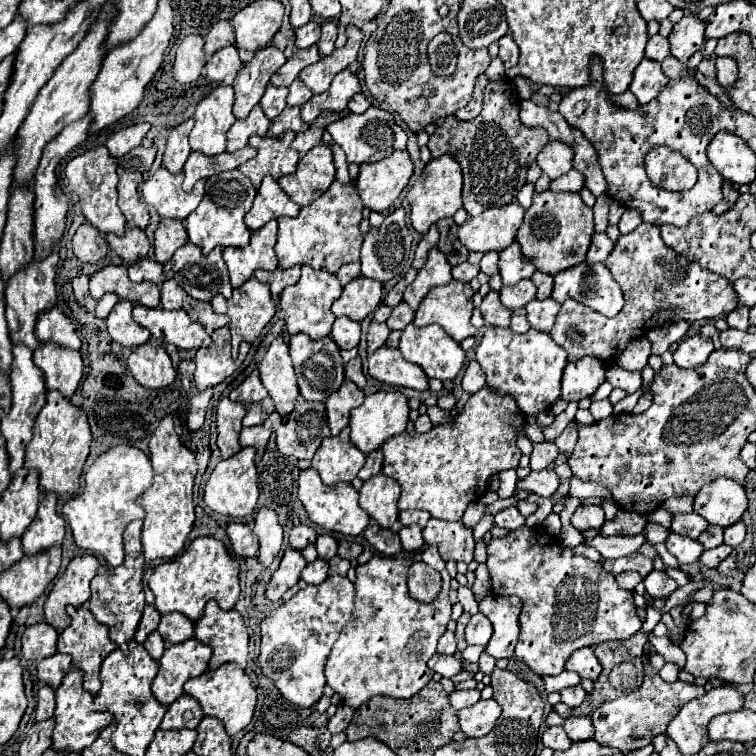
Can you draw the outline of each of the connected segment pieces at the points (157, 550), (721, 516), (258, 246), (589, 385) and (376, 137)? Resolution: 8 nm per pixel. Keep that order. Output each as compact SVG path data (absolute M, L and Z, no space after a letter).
M166 415L158 429L154 431L152 439L150 439L150 461L154 467L154 483L152 487L142 493L142 497L138 497L138 503L144 507L146 517L144 517L144 525L142 525L142 547L144 547L144 557L146 559L170 559L176 557L184 543L188 533L192 531L192 523L194 523L194 503L192 503L192 487L194 487L194 477L196 477L196 459L194 453L188 451L176 431L174 431L174 423L172 423L172 415Z
M714 479L704 485L694 499L694 511L708 523L728 527L736 523L748 507L748 497L742 485L732 479Z
M273 219L262 229L252 233L250 243L244 249L242 247L224 249L224 261L230 271L232 287L240 287L242 283L246 283L256 269L274 271L278 268L278 257L274 251L276 233L278 233L278 222Z
M584 357L564 367L560 399L566 403L590 397L606 381L606 367L596 357Z
M368 107L368 111L360 115L346 113L342 119L330 123L328 131L332 139L344 149L348 163L356 163L356 165L380 161L392 155L394 151L406 151L406 145L408 145L408 135L396 125L392 113L380 107Z

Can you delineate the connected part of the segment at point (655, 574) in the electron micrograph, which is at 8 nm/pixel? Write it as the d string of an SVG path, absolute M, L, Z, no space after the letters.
M652 569L650 575L646 575L644 579L644 587L646 593L650 593L652 597L668 597L676 589L676 583L666 575L666 571Z

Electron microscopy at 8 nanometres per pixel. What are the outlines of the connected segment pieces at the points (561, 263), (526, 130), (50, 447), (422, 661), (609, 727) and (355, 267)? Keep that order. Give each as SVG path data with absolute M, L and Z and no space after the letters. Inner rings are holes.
M544 191L534 195L534 203L524 215L516 241L520 243L524 257L532 259L538 271L556 275L586 259L592 233L594 233L592 209L584 205L578 193Z
M506 79L488 81L486 95L484 95L484 109L476 119L460 121L456 115L450 115L448 119L444 119L438 125L436 133L430 135L428 149L430 149L432 157L440 157L446 153L460 163L462 175L464 175L462 201L464 201L464 209L472 217L482 215L486 209L492 209L492 207L504 207L504 205L516 203L516 195L526 183L528 167L534 163L538 151L542 151L542 147L548 143L548 133L544 129L538 129L538 127L524 127L518 113L520 113L520 99L514 91L512 81L506 81Z
M46 395L46 405L38 413L32 433L34 433L34 437L26 447L24 467L38 471L40 491L42 493L56 493L56 495L74 495L74 493L78 493L82 467L84 467L84 461L88 457L88 449L90 449L90 441L92 441L90 425L88 425L88 419L86 419L84 411L80 407L74 407L68 399L60 399L60 395Z
M426 547L414 557L374 555L368 563L356 567L356 609L348 627L340 633L326 661L326 683L342 697L342 703L358 709L374 695L410 699L434 675L426 665L436 653L436 643L450 621L452 603L448 601L450 575L446 561L436 547ZM414 561L424 561L442 575L442 591L430 605L414 601L408 595L406 573Z
M644 659L644 681L642 681L642 685L624 697L602 703L592 713L592 723L596 729L594 739L600 745L620 749L622 753L646 747L646 745L650 745L652 737L666 733L668 723L676 717L676 713L680 711L680 707L684 707L684 703L688 703L696 697L702 697L704 693L706 693L704 687L698 687L692 683L682 683L682 681L666 683L666 681L662 681L660 675L650 667L648 659Z
M356 261L356 263L346 263L346 265L342 265L342 267L338 269L336 277L338 277L340 285L346 285L346 283L350 283L352 279L360 277L360 263Z

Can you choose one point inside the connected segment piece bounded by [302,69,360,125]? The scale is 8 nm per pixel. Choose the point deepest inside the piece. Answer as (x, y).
(344, 85)

